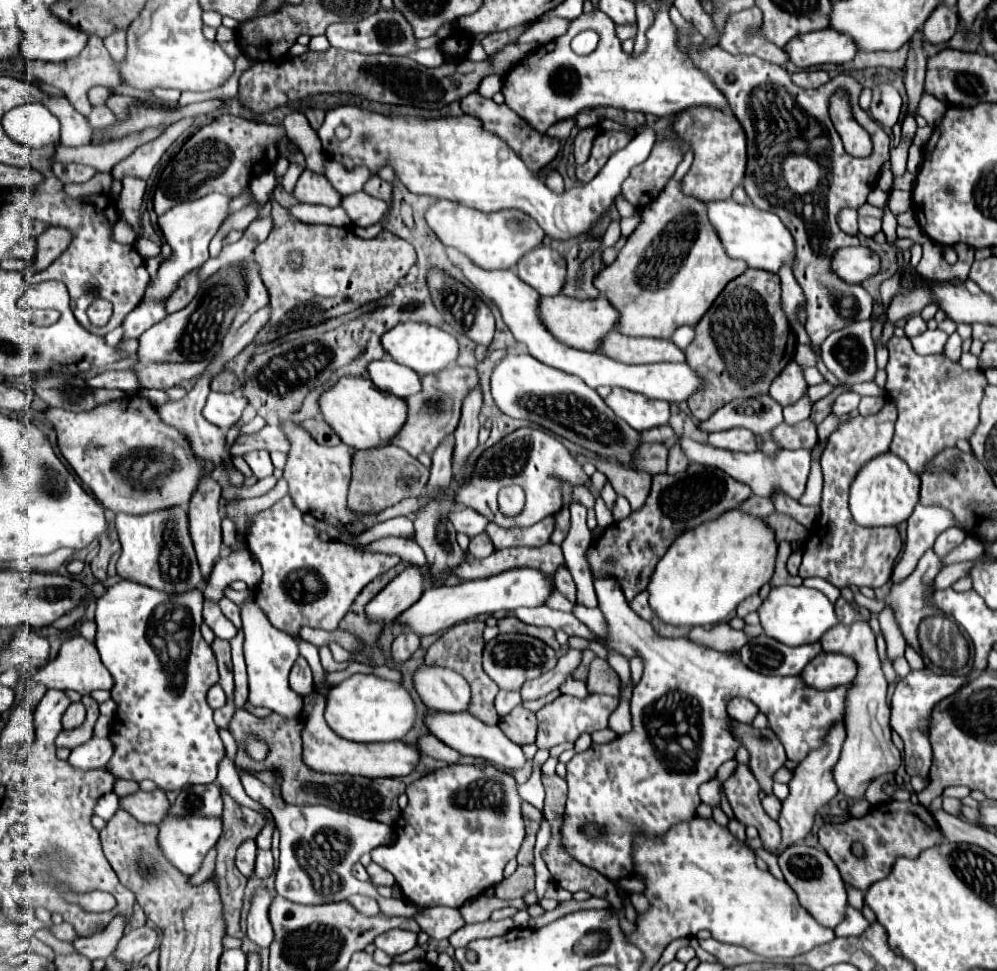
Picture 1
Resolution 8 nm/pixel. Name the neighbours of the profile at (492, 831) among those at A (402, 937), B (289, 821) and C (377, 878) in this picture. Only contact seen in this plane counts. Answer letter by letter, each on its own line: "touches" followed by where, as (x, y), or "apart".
A: apart
B: touches (386, 844)
C: touches (386, 870)

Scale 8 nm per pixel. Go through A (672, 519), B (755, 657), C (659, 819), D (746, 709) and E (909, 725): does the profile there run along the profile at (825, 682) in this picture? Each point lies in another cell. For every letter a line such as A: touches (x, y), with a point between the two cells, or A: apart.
A: apart
B: touches (808, 662)
C: touches (817, 688)
D: apart
E: apart

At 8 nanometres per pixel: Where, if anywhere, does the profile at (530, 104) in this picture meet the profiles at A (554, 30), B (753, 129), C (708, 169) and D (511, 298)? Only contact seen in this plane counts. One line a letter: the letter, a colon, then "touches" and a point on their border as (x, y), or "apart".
A: touches (557, 36)
B: touches (710, 80)
C: touches (700, 104)
D: apart

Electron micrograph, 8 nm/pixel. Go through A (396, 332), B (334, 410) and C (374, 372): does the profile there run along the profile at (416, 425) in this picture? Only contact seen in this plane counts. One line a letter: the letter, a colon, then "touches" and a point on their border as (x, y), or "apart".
A: touches (434, 372)
B: touches (403, 422)
C: touches (417, 390)

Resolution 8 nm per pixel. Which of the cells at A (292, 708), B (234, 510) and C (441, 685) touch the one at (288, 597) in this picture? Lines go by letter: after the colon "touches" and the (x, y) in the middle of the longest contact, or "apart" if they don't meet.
A: touches (268, 617)
B: touches (263, 510)
C: apart

